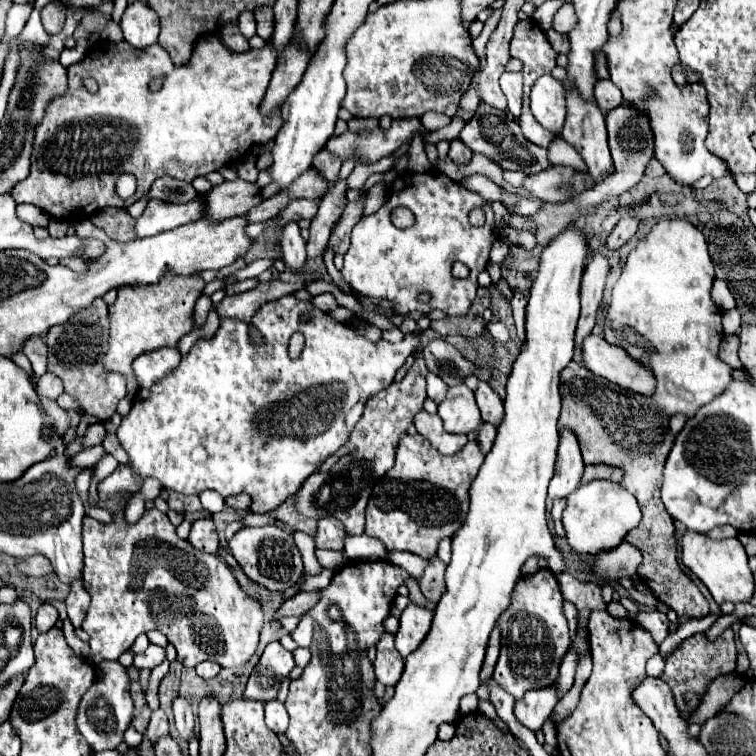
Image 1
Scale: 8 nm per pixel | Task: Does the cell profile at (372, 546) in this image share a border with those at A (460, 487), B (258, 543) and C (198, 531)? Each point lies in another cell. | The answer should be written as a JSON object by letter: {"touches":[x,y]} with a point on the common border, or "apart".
{"A":{"touches":[377,539]},"B":"apart","C":"apart"}

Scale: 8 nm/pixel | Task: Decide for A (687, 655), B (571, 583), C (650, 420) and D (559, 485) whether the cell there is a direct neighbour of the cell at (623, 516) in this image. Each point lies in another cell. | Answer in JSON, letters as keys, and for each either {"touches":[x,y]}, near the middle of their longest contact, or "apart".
{"A":"apart","B":"apart","C":{"touches":[639,521]},"D":{"touches":[574,490]}}

